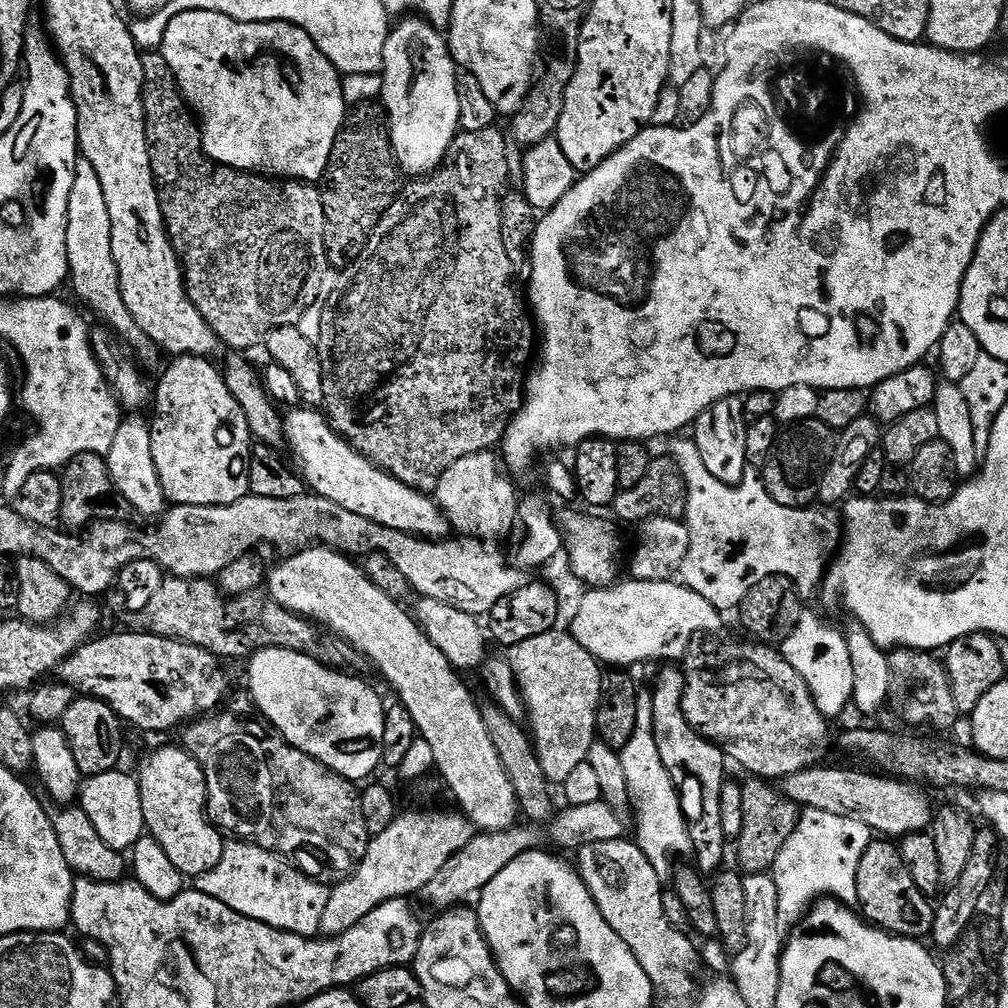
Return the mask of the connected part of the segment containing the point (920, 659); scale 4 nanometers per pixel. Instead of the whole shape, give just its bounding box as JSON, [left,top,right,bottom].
[888,648,958,728]

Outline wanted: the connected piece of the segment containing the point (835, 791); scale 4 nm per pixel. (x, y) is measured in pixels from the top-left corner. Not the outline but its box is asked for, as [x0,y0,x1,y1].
[782,767,934,838]

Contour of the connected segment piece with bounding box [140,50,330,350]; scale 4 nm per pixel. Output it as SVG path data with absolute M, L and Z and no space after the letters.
M152 50L152 52L145 51L140 57L142 62L142 82L144 83L144 125L146 126L146 138L148 139L148 149L150 150L150 162L152 163L152 173L156 179L156 189L158 190L158 198L160 199L160 209L164 215L164 223L168 225L168 235L172 238L172 246L176 249L176 254L180 258L181 265L184 270L184 289L188 291L188 296L192 299L192 304L196 309L202 314L202 318L206 318L206 322L210 325L212 329L216 331L216 336L219 337L223 345L229 344L230 347L234 348L232 350L242 350L238 348L252 348L256 343L263 341L270 333L276 328L281 328L282 326L290 326L291 324L299 325L301 323L300 319L305 318L308 308L312 303L315 302L316 296L322 288L323 275L326 274L330 265L328 263L328 251L324 249L324 197L322 195L321 189L317 187L315 183L305 182L302 180L284 180L281 182L276 178L269 178L266 176L261 176L259 174L253 174L250 172L240 172L236 168L227 168L225 164L216 164L213 160L204 153L202 147L202 141L195 131L192 132L188 129L188 123L193 123L194 116L190 111L185 99L180 94L180 88L176 85L176 79L174 74L170 70L170 66L166 62L166 58L161 56L159 51Z

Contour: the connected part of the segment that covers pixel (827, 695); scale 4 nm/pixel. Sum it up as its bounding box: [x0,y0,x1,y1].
[778,611,854,718]

